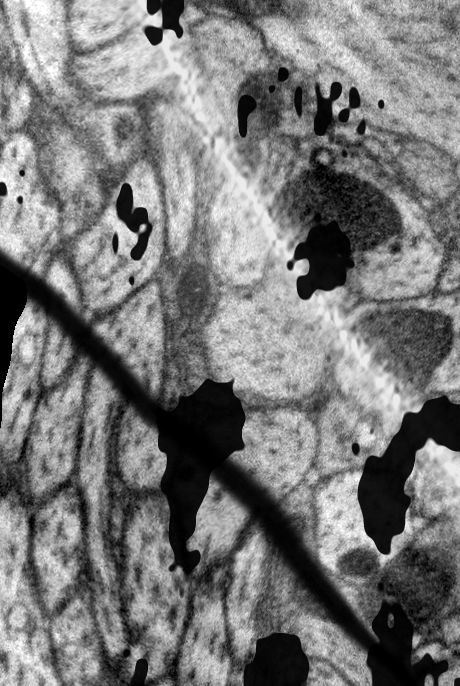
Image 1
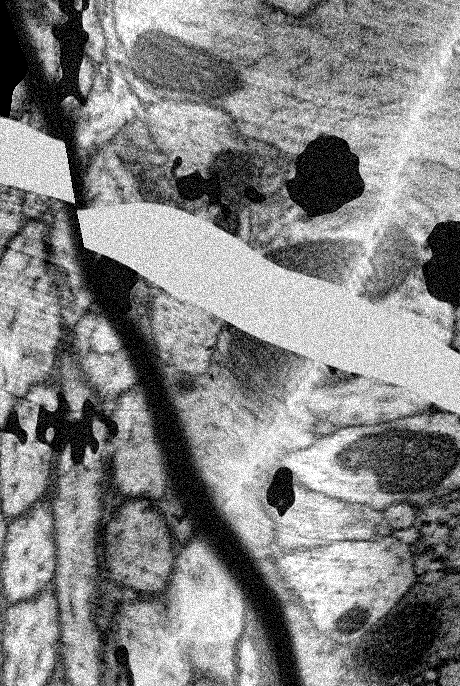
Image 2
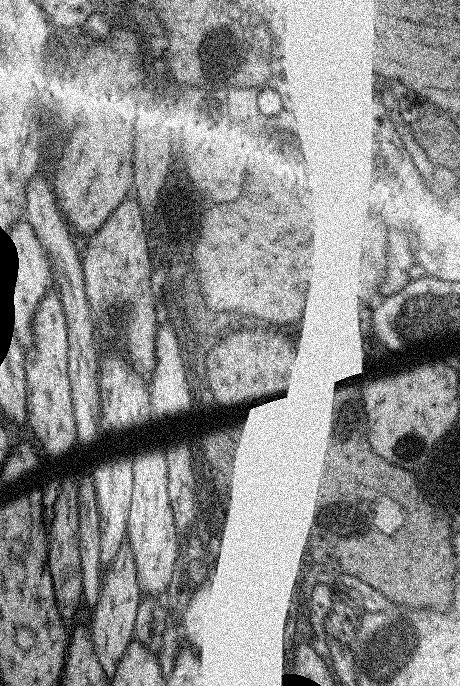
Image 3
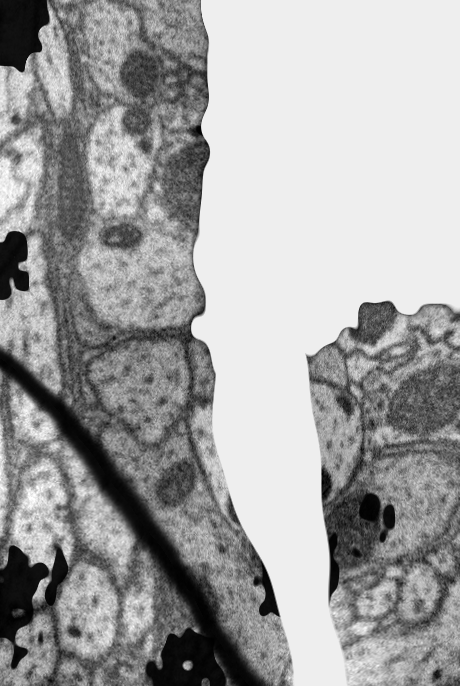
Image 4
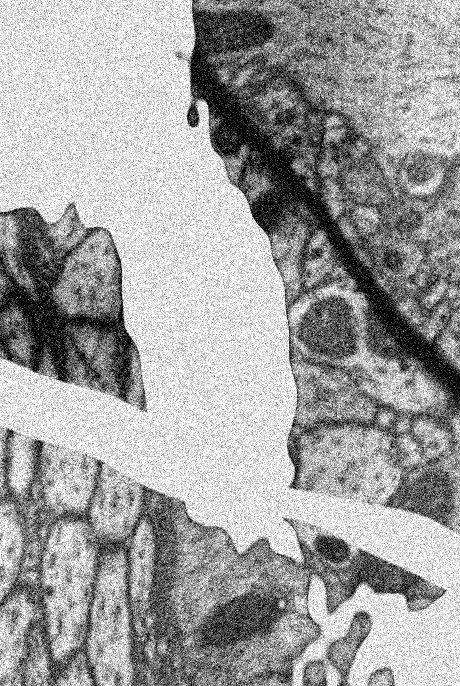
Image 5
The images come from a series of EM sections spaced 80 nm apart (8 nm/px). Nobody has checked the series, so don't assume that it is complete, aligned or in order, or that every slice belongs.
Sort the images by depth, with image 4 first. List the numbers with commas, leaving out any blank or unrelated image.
4, 2, 1, 3, 5

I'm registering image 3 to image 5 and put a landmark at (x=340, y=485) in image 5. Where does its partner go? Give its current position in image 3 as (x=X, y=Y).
(x=404, y=414)

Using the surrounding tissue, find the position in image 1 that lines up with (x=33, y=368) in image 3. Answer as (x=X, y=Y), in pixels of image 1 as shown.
(x=49, y=379)

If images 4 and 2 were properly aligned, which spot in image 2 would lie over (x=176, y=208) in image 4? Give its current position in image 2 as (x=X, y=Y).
(x=232, y=375)

